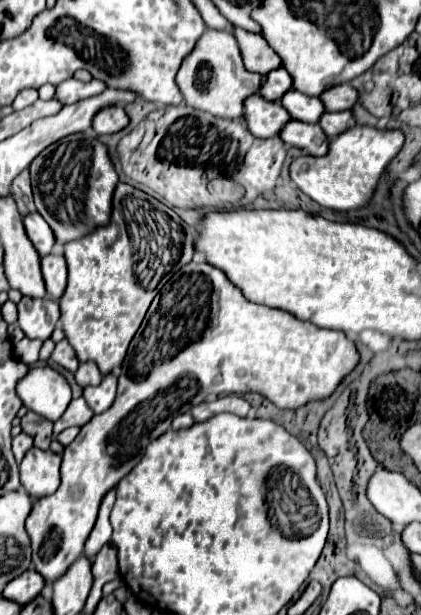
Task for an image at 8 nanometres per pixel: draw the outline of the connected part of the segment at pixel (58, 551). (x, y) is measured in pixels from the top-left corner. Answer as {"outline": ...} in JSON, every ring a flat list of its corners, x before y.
{"outline":[[206,262,184,264,152,300,142,326,130,342,126,360,120,368,118,396,114,404,110,410,92,416,92,420,80,428,76,440,64,448,62,484,52,496,36,500,26,518,26,532,32,542,32,562,36,570,46,584,52,584,74,560,78,560,78,556,82,556,84,542,94,528,106,492,116,488,118,480,138,464,146,446,170,428,172,418,190,412,190,408,204,402,206,396,258,392,278,408,300,408,310,400,330,396,356,364,356,346,344,336,344,332,298,320,286,310,248,302,242,292,222,276,222,270,212,268]]}

